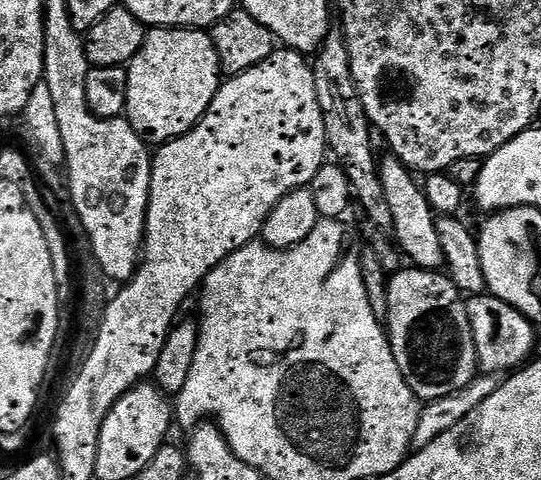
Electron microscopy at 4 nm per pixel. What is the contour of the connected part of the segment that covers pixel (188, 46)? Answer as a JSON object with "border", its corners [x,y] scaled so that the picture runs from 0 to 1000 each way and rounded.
{"border":[[[287,56],[268,67],[268,83],[235,135],[235,219],[229,246],[257,277],[270,300],[296,302],[327,290],[357,271],[357,263],[383,235],[397,194],[412,171],[405,119],[397,110],[392,71],[348,56]]]}

